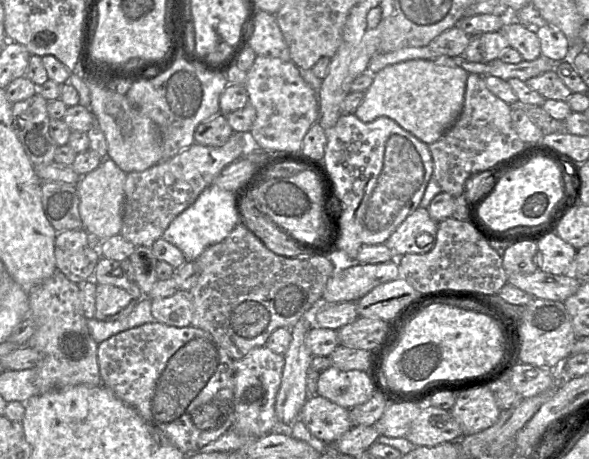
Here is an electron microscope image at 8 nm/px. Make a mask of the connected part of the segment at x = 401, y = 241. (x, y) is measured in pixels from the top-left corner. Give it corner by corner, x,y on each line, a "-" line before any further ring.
418,207
397,227
397,229
387,239
385,245
395,254
396,258
409,253
427,253
435,245
438,224
439,222
430,217
427,208

